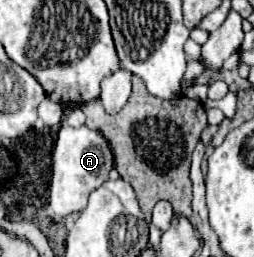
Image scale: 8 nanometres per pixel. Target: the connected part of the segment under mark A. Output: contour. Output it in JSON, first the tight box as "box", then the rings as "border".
{"box":[43,124,113,218],"border":[[[63,124],[59,128],[57,140],[51,152],[51,186],[53,188],[43,210],[59,218],[83,210],[87,206],[89,194],[109,180],[111,168],[113,168],[113,154],[111,154],[109,142],[97,130],[91,130],[87,126],[71,128]]]}

